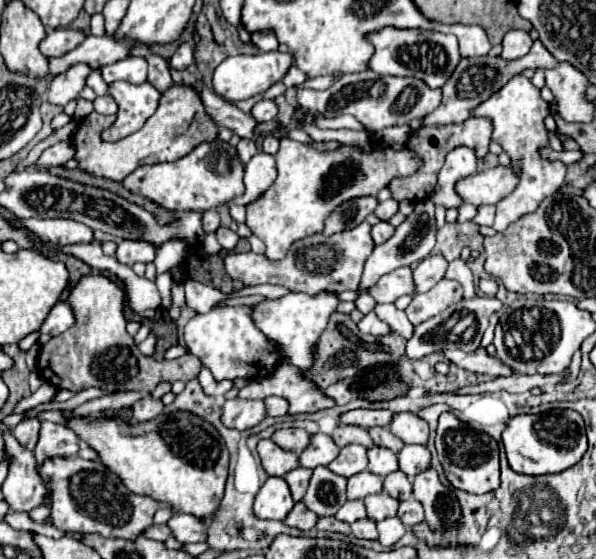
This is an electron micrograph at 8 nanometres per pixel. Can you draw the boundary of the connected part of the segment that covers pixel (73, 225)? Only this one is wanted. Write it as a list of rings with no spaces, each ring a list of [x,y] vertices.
[[[30,218],[30,220],[22,220],[22,224],[28,230],[32,230],[34,234],[38,234],[40,238],[44,238],[52,244],[58,244],[58,246],[86,244],[94,238],[92,230],[88,226],[84,226],[80,222],[74,222],[74,220],[64,220],[64,218],[58,218],[58,220]]]

